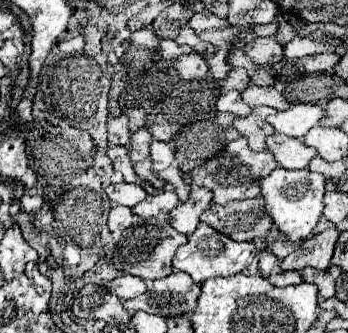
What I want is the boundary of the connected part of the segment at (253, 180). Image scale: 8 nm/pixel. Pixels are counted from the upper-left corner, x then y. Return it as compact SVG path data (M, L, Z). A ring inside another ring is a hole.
M239 137L239 139L231 141L223 151L219 151L219 155L209 159L201 167L195 167L191 171L191 183L199 185L199 187L207 187L213 195L213 203L225 205L225 203L237 201L237 199L259 197L261 195L261 191L259 191L261 177L267 177L275 167L277 167L277 163L269 151L255 153L247 147L247 139Z

